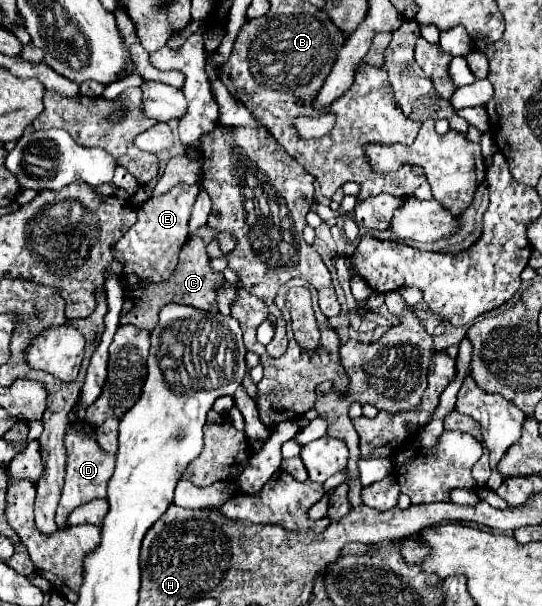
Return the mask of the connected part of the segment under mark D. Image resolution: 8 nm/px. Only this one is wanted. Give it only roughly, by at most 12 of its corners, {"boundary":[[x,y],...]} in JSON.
{"boundary":[[93,426],[67,428],[67,478],[55,518],[67,528],[77,506],[105,498],[115,456]]}

